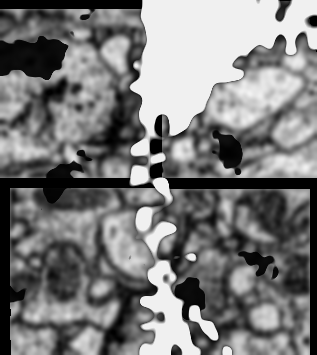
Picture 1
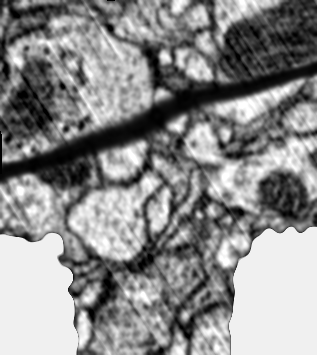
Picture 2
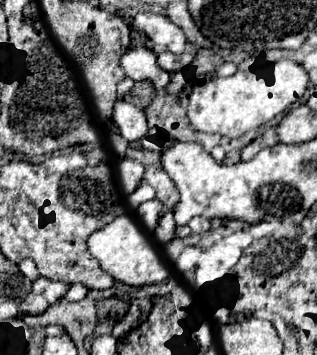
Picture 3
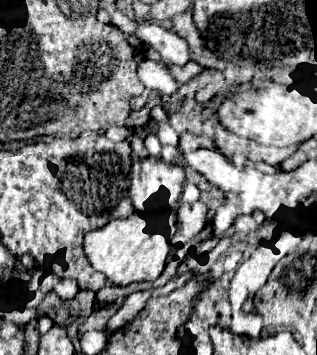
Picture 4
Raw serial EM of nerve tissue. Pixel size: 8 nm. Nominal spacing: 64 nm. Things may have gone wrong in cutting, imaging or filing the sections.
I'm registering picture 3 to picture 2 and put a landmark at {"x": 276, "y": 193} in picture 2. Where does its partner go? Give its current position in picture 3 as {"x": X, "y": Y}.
{"x": 267, "y": 197}

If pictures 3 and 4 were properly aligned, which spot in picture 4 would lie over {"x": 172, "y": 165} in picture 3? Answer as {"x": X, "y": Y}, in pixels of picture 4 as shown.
{"x": 205, "y": 167}

